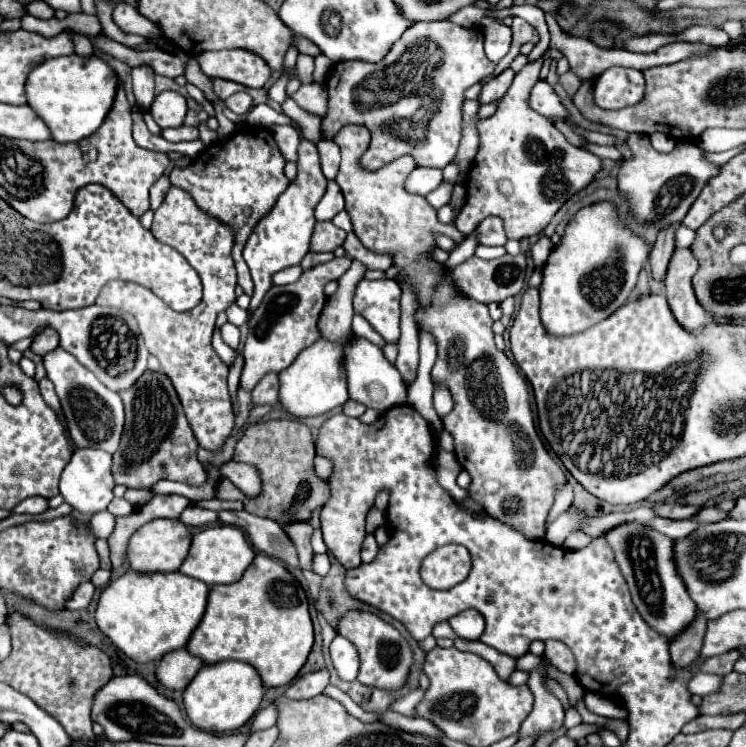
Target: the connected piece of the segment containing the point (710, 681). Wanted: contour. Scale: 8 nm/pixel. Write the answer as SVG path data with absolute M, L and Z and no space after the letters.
M697 674L693 680L687 682L687 690L691 690L691 694L697 696L705 696L711 692L717 692L721 686L721 676L711 676L711 674Z

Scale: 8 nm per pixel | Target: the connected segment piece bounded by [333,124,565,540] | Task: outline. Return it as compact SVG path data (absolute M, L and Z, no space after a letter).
M353 124L343 126L333 138L341 150L341 168L335 182L345 196L345 210L353 220L353 232L371 252L393 254L395 264L401 266L399 278L411 280L419 294L419 328L433 332L439 346L431 380L433 384L447 386L455 400L455 408L443 418L443 426L455 440L459 464L471 476L469 496L477 500L489 516L515 526L515 530L531 540L543 540L555 486L565 482L565 470L551 458L535 430L529 386L513 362L497 350L489 308L479 302L463 302L463 298L447 298L451 278L443 274L441 264L427 258L431 250L427 242L435 242L433 232L455 238L455 228L441 224L437 212L427 206L425 198L403 190L403 182L415 166L411 156L403 156L375 172L363 170L359 158L367 150L369 138L371 134L365 126Z

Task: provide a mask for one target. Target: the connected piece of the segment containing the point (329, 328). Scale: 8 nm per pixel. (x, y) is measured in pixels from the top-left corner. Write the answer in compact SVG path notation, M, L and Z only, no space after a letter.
M353 260L351 268L337 280L339 288L337 292L327 300L321 318L319 318L319 330L321 336L329 340L341 340L351 332L351 318L353 318L353 296L359 280L363 280L363 274L367 272L367 266L359 260Z

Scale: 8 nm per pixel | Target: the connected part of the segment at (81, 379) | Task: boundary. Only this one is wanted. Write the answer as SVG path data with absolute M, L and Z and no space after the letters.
M61 346L51 354L43 356L43 364L47 370L47 378L55 384L55 392L61 400L61 410L69 428L69 436L75 446L101 448L109 454L115 454L125 424L125 412L119 394L107 390L107 386L103 386L95 378L95 374L91 374L85 366L79 366L79 362L75 362L75 358L71 358L71 354L67 354L67 350L63 350Z

